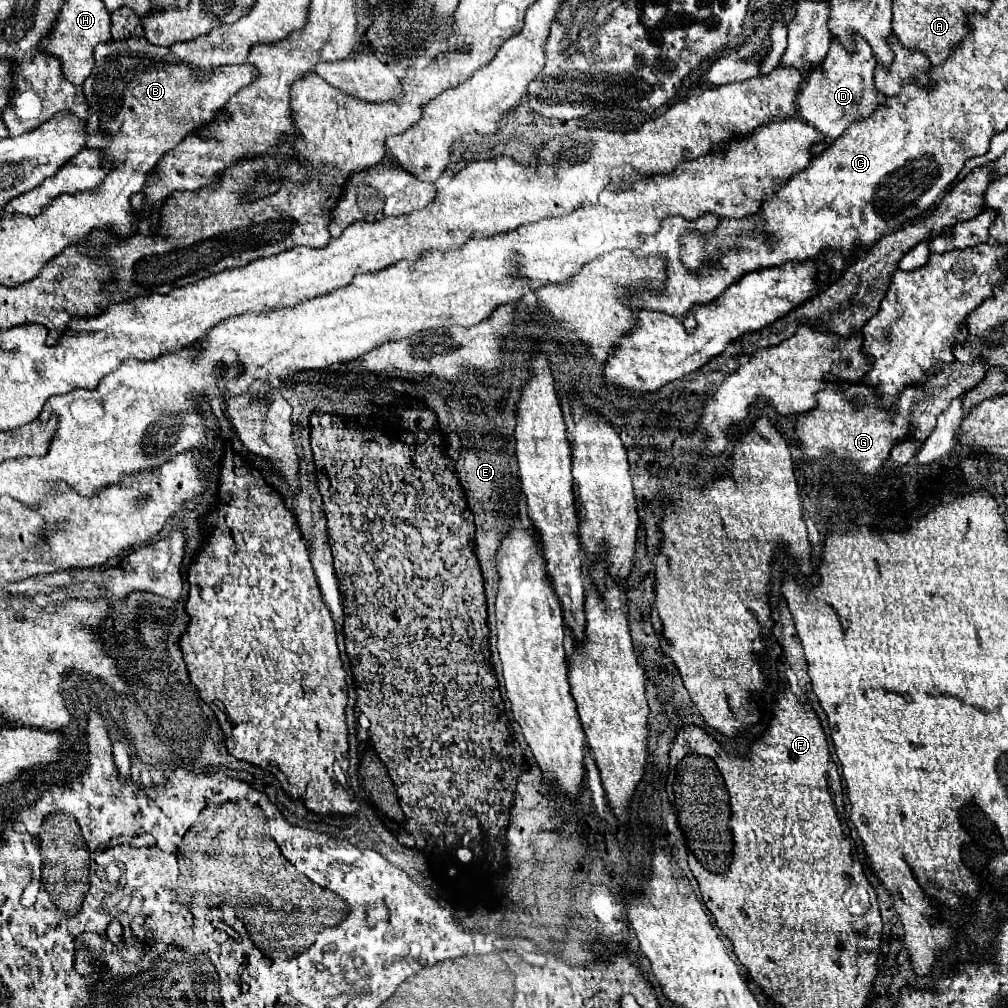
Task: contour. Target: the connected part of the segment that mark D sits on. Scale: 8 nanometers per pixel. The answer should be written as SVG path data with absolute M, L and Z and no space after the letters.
M856 40L856 52L854 56L848 56L840 44L832 42L828 56L822 64L818 64L812 74L808 76L808 86L800 94L796 94L796 112L794 118L812 124L824 140L812 146L812 156L818 156L824 152L852 122L862 120L866 114L870 114L878 106L876 86L874 86L874 66L876 60L872 60L872 50L864 40Z

